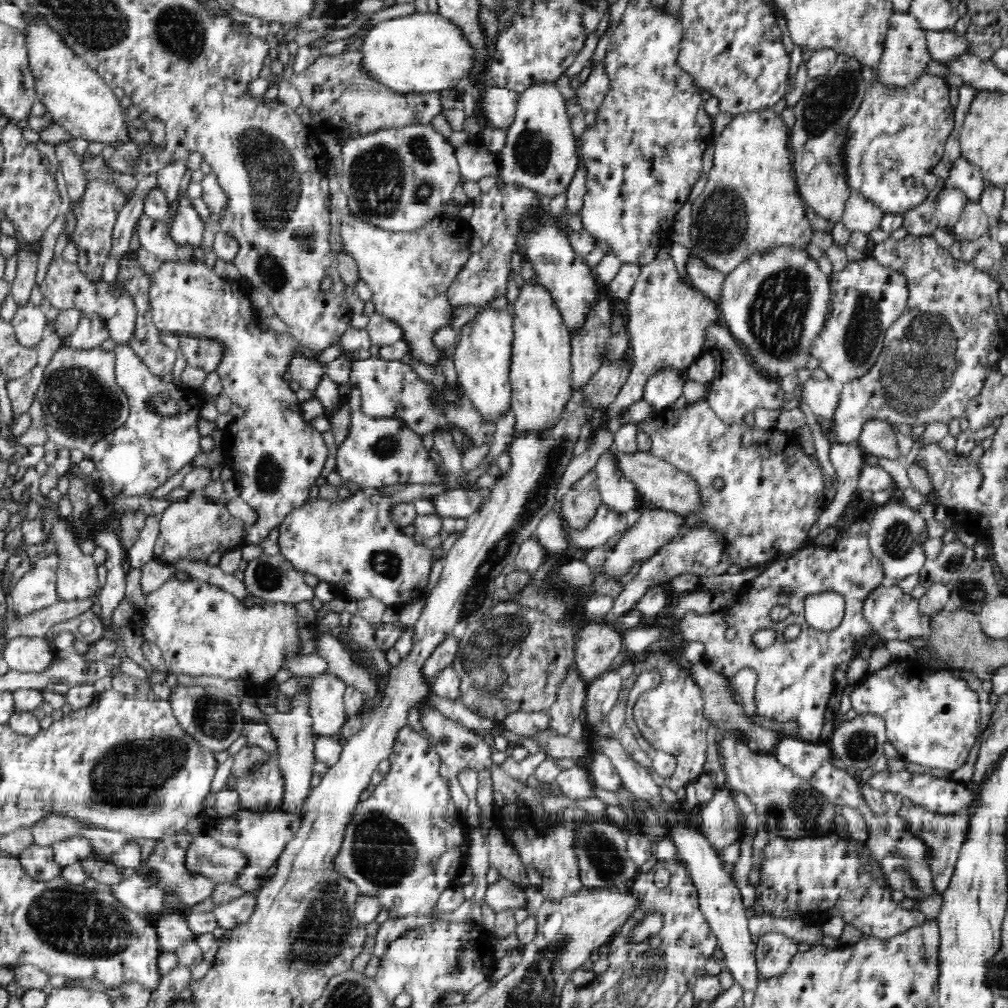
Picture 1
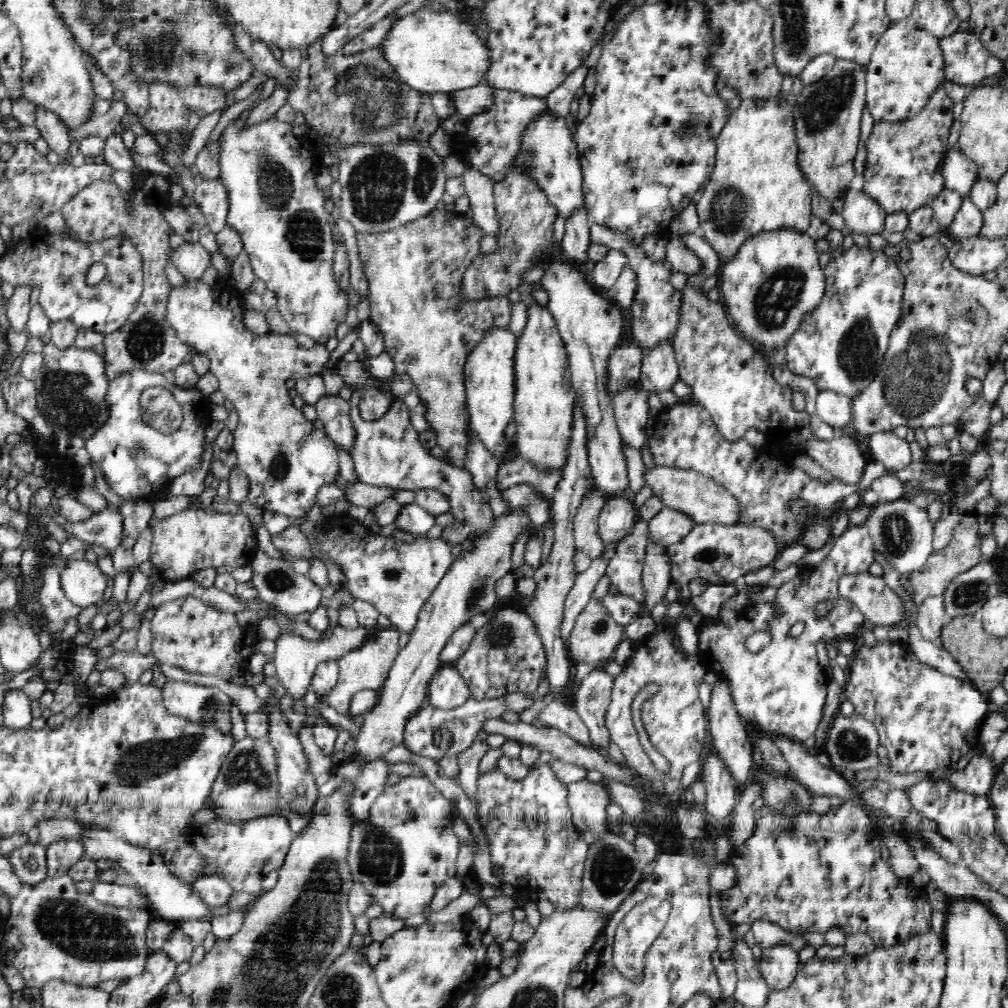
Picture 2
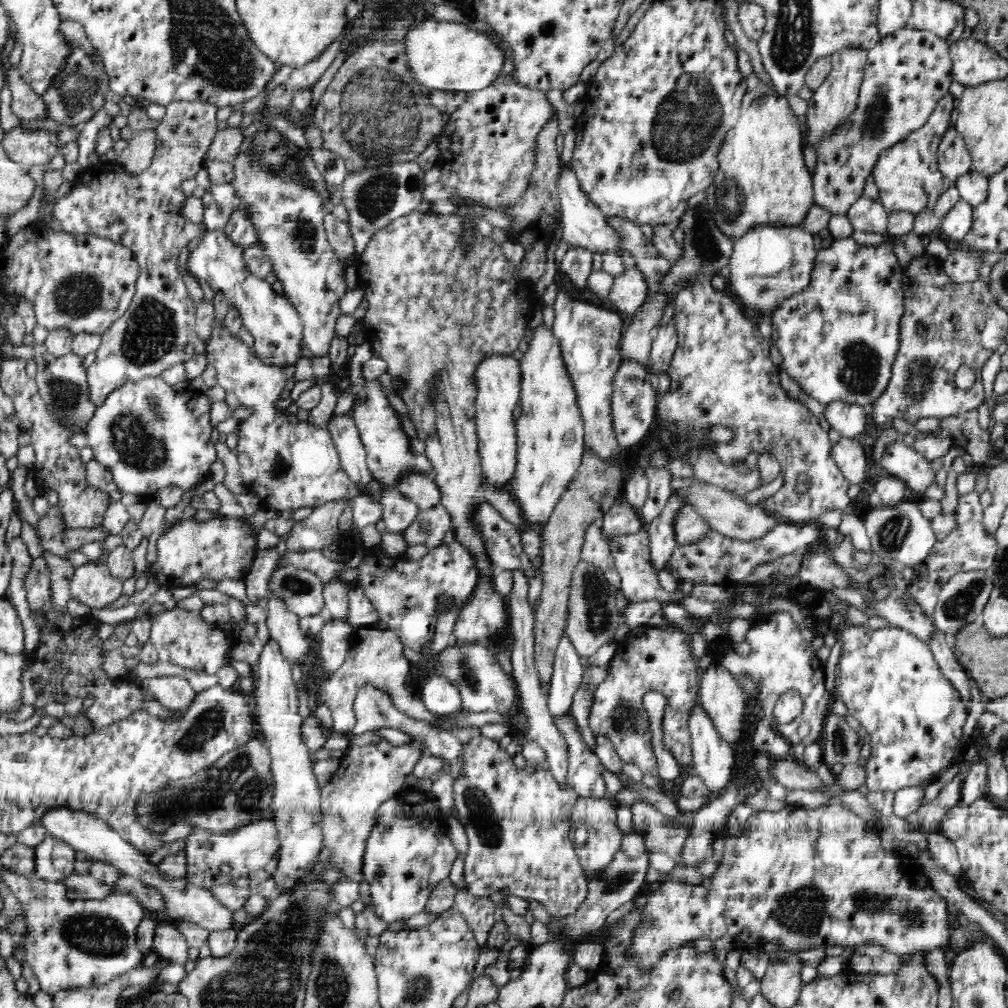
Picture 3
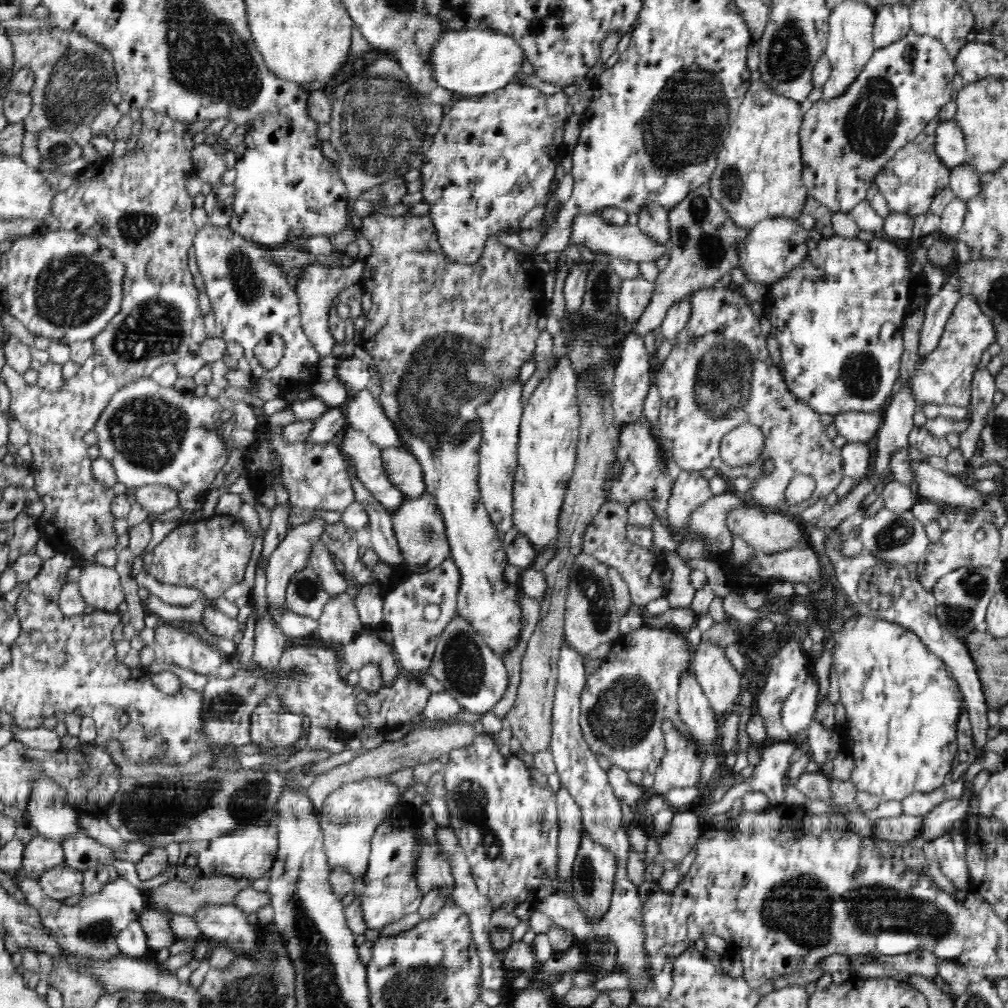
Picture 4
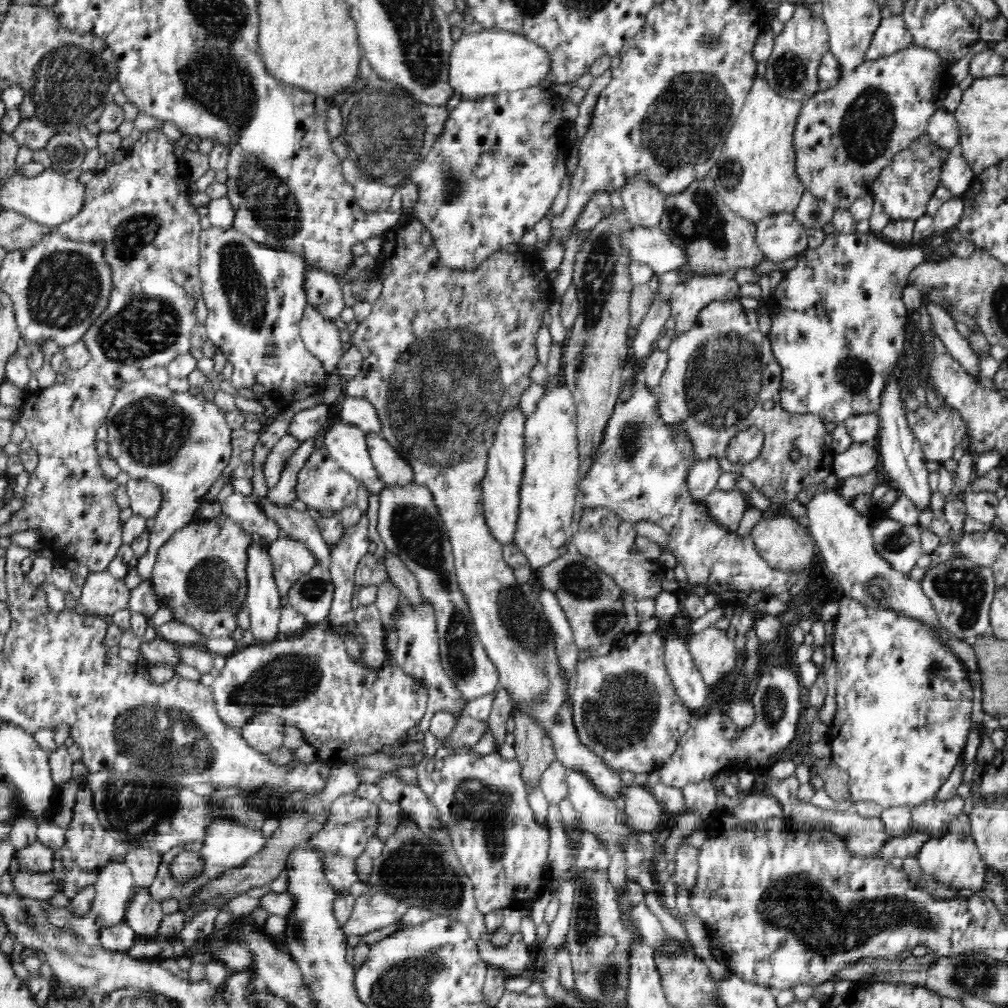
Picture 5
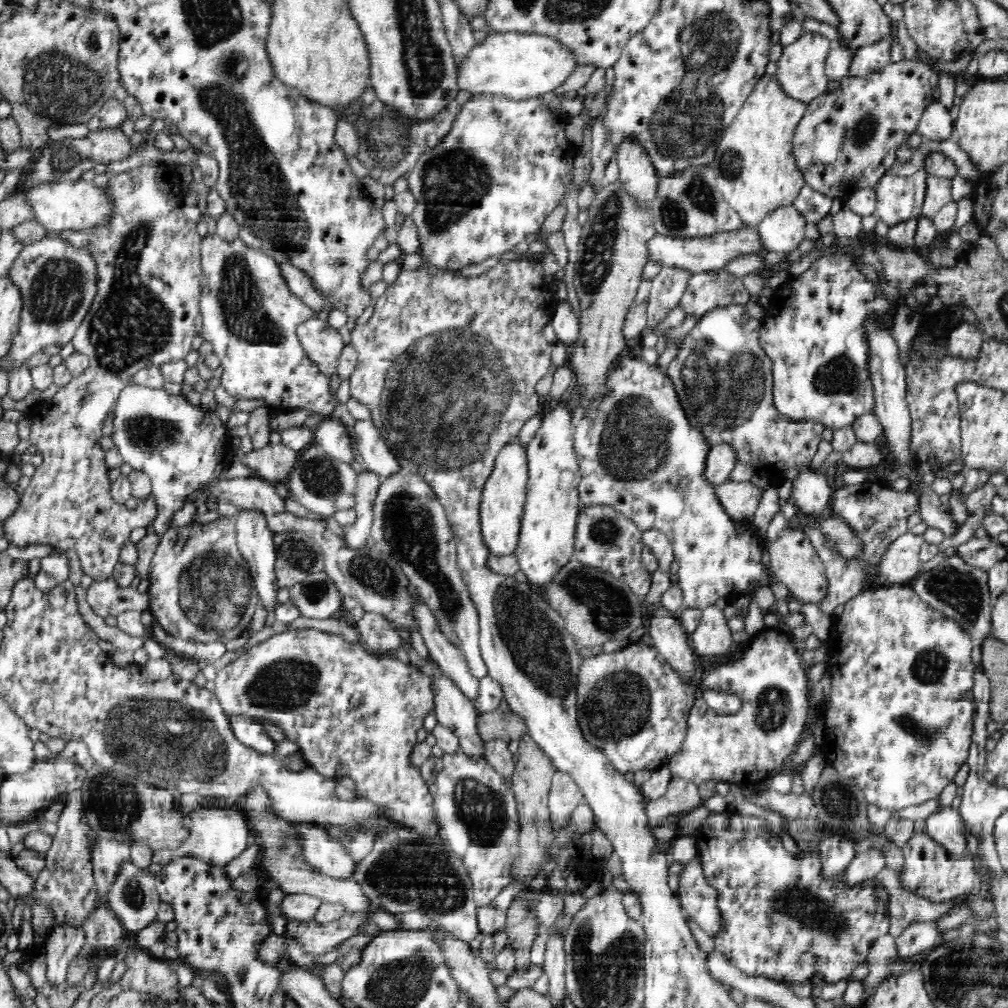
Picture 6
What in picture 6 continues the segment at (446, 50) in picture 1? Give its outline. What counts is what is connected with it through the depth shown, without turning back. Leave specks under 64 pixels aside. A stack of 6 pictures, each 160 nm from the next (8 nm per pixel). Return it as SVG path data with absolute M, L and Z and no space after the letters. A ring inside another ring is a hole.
M520 32L494 33L483 43L475 42L471 50L467 52L467 58L458 65L456 69L459 74L456 78L458 87L468 90L472 95L504 95L512 99L528 99L541 97L542 94L553 92L564 84L564 80L570 76L577 67L575 55L564 48L560 41L553 37L546 37L540 34L528 34Z

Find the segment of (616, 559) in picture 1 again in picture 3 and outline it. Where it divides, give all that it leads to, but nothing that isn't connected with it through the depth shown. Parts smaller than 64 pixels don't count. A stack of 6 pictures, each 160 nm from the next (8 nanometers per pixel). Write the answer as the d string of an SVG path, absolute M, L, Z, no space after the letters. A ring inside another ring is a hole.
M685 505L675 516L674 531L678 545L696 545L710 530L711 526L691 506Z

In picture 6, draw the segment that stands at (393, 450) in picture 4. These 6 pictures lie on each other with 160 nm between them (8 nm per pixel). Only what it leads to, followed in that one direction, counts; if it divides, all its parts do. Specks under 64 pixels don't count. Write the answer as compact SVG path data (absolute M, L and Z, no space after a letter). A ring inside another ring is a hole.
M370 418L355 420L352 436L354 449L360 454L362 462L366 464L368 470L378 474L379 478L390 478L402 472L393 451L389 450L389 446Z

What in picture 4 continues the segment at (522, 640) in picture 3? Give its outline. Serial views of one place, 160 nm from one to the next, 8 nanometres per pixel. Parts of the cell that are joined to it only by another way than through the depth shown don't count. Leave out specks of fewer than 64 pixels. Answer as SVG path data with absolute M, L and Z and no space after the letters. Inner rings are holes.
M560 784L557 795L559 824L558 874L563 882L571 882L572 866L580 848L582 836L586 833L581 823L581 812L570 793Z

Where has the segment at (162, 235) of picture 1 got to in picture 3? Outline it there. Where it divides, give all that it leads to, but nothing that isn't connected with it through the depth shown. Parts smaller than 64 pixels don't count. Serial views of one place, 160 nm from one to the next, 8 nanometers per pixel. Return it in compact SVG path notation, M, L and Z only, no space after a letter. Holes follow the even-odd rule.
M206 229L202 233L199 245L188 254L187 267L188 272L191 272L196 279L204 279L215 292L219 291L226 295L226 300L230 302L230 306L240 312L241 324L254 338L253 351L256 356L265 359L265 362L280 364L281 366L286 366L287 363L296 364L303 357L302 342L304 335L302 335L302 321L300 321L298 311L296 311L294 305L290 304L290 301L286 300L286 295L279 295L272 289L272 284L251 275L250 270L246 268L246 262L244 262L244 249L234 245L226 237L223 230L211 231ZM272 345L275 345L276 351L271 350Z

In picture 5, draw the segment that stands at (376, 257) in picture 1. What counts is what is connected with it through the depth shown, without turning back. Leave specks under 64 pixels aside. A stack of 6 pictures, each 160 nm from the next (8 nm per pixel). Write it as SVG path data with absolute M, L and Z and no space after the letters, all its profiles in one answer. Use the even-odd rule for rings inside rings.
M413 217L402 226L393 227L388 231L384 231L379 236L381 240L381 252L377 257L376 271L378 273L377 276L384 279L383 288L381 295L371 304L371 313L364 320L357 323L357 327L354 328L354 332L348 341L350 346L356 347L362 353L364 360L362 361L361 372L353 376L353 379L345 381L346 388L344 388L344 392L348 396L366 399L374 405L381 422L381 437L386 439L406 462L409 462L409 466L414 470L415 484L426 486L433 495L433 500L439 509L442 523L448 532L448 537L453 547L452 551L456 567L456 577L458 577L458 589L460 589L460 593L466 599L477 637L485 648L488 658L497 667L499 688L503 688L510 695L515 707L520 706L521 710L528 710L529 714L533 714L533 718L537 718L537 722L540 722L541 726L545 726L545 730L548 730L550 740L553 742L556 761L560 765L566 767L567 770L583 772L589 778L595 790L599 790L604 796L611 796L613 800L618 801L618 805L622 806L622 802L619 799L622 796L622 790L627 785L622 781L620 777L621 773L606 765L606 762L596 754L593 754L577 736L574 721L572 721L573 702L571 701L571 693L568 693L568 679L562 677L562 667L560 667L556 645L554 645L554 633L552 633L550 622L547 622L545 619L538 600L539 587L534 584L534 581L522 584L518 583L518 580L514 577L513 569L504 562L502 544L494 539L484 517L481 483L487 472L487 454L491 443L494 442L494 432L498 428L499 419L502 418L502 414L506 410L510 410L511 407L519 407L520 396L522 396L524 390L531 384L529 380L530 371L538 364L536 334L538 334L538 330L542 326L542 314L546 312L546 308L552 304L554 299L552 288L545 281L548 273L544 272L542 268L532 266L532 262L528 262L524 258L524 252L514 248L494 251L494 254L490 254L484 260L484 264L481 264L480 268L476 268L474 271L449 269L440 262L438 251L430 231ZM534 274L538 274L538 296L536 296Z

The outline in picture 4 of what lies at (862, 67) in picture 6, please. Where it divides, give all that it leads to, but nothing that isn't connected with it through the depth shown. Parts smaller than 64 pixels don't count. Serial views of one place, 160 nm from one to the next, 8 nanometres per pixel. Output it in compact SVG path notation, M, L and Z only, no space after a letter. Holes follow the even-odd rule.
M902 3L882 5L876 12L873 27L874 49L898 42L911 30L909 6Z

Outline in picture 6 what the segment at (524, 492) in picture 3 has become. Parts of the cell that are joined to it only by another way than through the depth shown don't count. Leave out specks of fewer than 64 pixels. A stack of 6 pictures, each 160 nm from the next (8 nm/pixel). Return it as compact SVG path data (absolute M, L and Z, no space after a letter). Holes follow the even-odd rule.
M556 406L541 420L540 428L525 450L529 480L519 542L514 554L519 569L526 574L530 584L542 591L558 570L574 558L575 530L581 503L578 486L582 480L573 449L574 422L573 414L567 408Z

